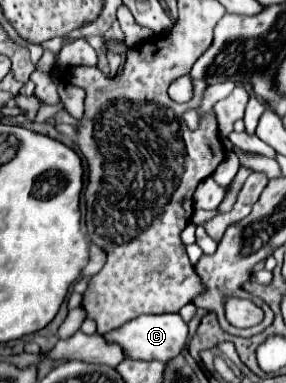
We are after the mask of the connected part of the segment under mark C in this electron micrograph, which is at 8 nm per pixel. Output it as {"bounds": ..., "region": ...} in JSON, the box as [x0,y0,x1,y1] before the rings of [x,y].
{"bounds":[105,313,189,361],"region":[[[163,313],[163,315],[141,315],[133,321],[129,321],[127,325],[123,325],[121,329],[115,329],[111,333],[105,335],[109,341],[115,341],[123,347],[123,351],[127,353],[127,357],[131,359],[145,359],[145,361],[171,361],[177,355],[181,355],[181,351],[187,347],[187,337],[189,337],[189,327],[187,323],[181,319],[179,313]]]}

